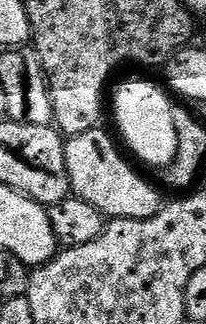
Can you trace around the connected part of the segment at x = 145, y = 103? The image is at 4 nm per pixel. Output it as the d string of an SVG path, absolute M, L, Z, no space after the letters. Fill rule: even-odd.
M130 79L127 83L120 84L114 95L114 119L118 122L117 134L120 139L122 134L121 142L130 146L129 154L139 164L147 163L150 167L158 167L157 169L169 167L176 157L176 125L172 122L175 104L171 96L163 91L154 83Z

